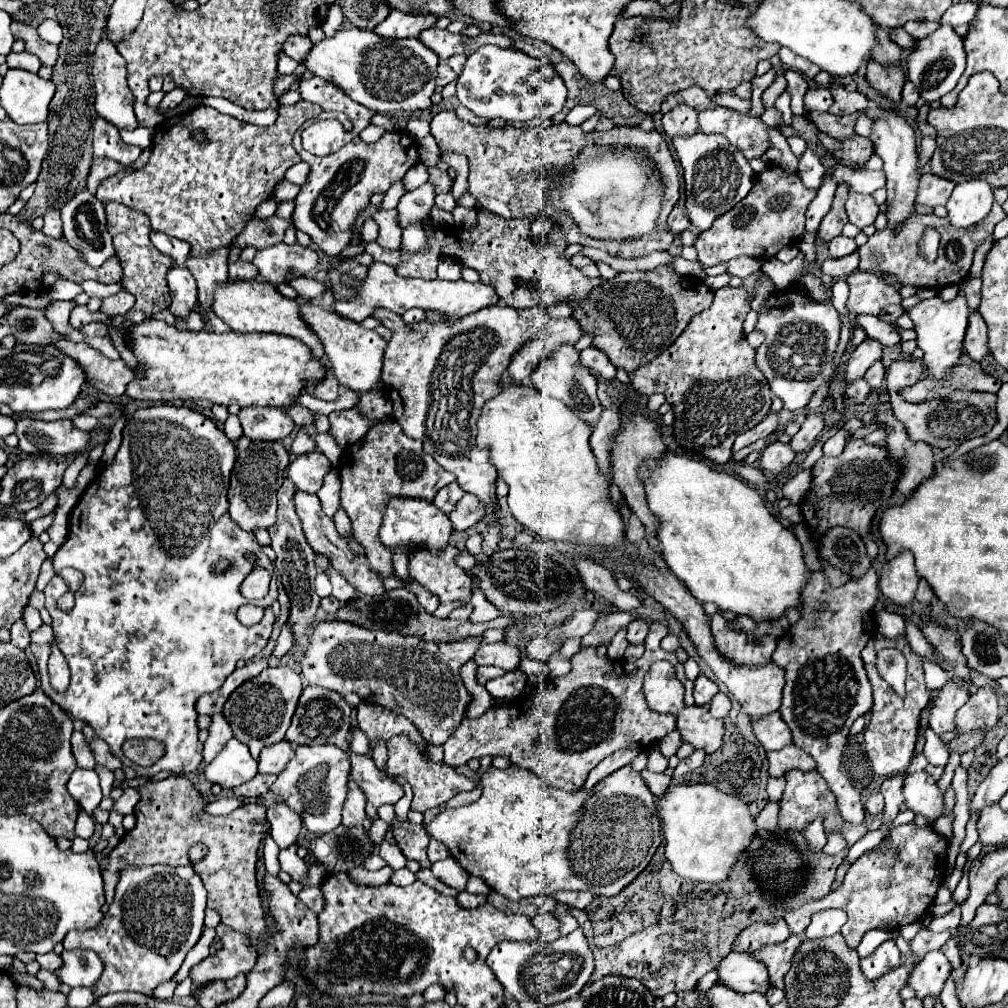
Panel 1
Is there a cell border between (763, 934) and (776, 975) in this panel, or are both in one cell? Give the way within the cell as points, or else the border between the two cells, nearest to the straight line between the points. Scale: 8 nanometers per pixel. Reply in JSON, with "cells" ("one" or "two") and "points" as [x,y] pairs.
{"cells":"two","points":[[752,954],[766,945],[777,945],[787,941],[791,934]]}

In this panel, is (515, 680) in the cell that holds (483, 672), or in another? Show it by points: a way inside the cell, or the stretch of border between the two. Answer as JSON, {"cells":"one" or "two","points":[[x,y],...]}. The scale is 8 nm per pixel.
{"cells":"two","points":[[485,685],[488,681],[491,681],[496,677],[501,677],[502,675],[504,675],[504,673],[507,672]]}

